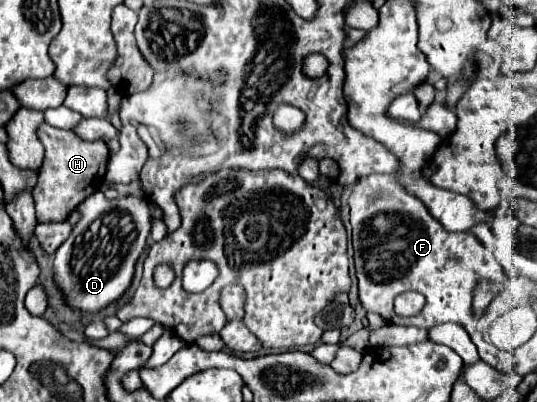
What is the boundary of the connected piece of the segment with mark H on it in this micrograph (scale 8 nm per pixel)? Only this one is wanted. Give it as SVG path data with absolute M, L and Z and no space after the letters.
M46 123L38 127L38 137L46 147L46 155L40 167L38 187L34 187L32 193L36 203L36 217L38 223L64 221L86 197L100 189L106 173L108 147L104 141L84 141L74 131L54 129Z

